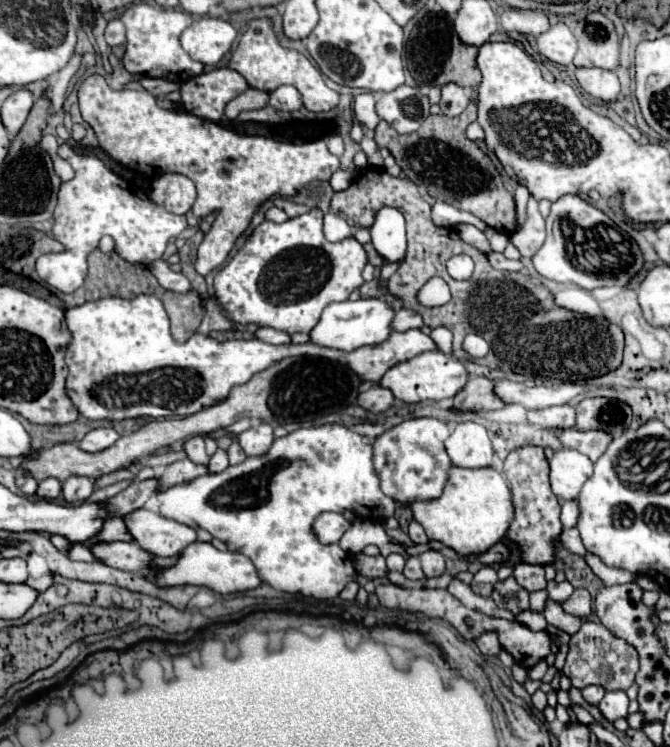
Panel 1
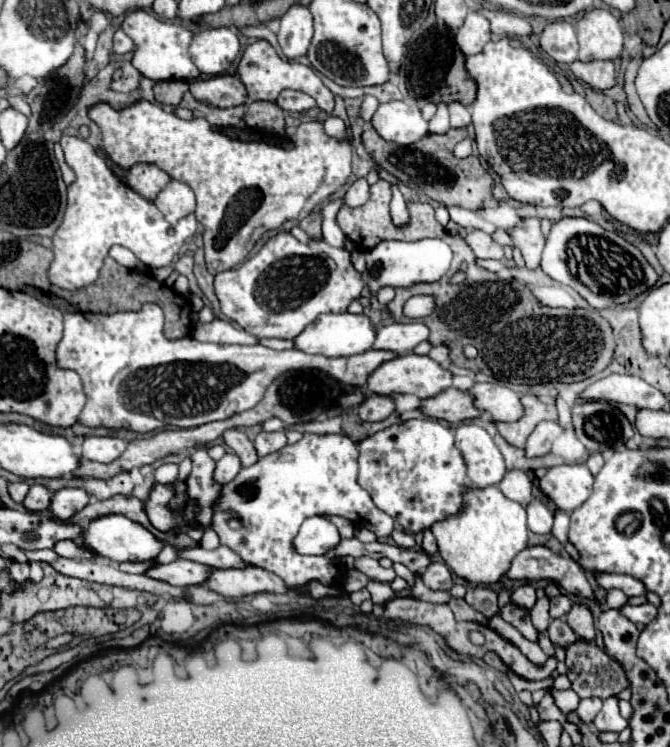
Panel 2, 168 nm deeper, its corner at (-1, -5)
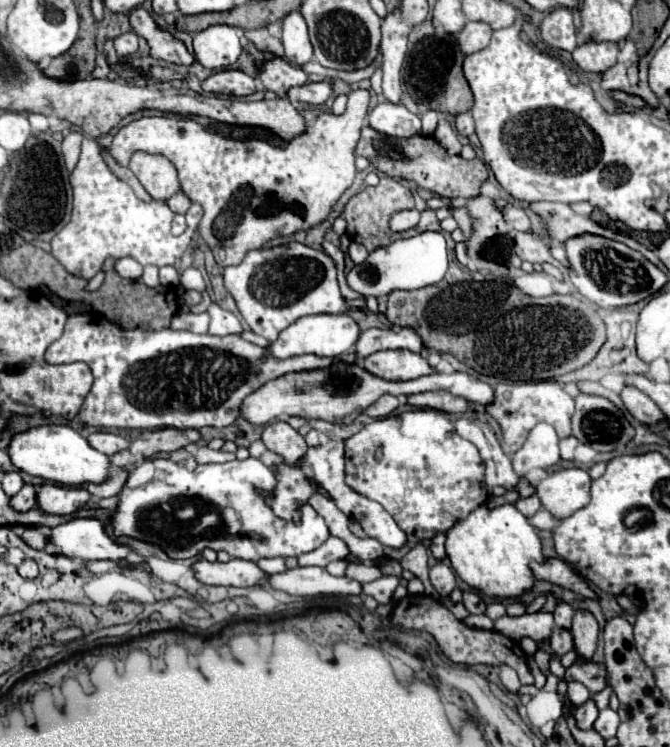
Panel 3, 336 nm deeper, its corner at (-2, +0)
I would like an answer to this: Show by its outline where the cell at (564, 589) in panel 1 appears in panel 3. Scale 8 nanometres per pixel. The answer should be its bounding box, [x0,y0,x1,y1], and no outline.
[554,603,574,629]

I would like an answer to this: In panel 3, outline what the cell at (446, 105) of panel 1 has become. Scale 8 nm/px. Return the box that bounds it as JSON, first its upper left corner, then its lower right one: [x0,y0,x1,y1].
[456,111,474,137]

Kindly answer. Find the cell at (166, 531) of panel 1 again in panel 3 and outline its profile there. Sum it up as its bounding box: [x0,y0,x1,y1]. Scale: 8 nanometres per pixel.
[48,519,130,559]

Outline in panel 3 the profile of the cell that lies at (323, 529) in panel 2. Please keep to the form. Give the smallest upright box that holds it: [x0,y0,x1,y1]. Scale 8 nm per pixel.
[110,457,328,561]

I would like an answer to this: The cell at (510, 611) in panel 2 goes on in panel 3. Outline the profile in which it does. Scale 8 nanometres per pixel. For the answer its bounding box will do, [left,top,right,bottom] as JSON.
[534,643,550,675]

